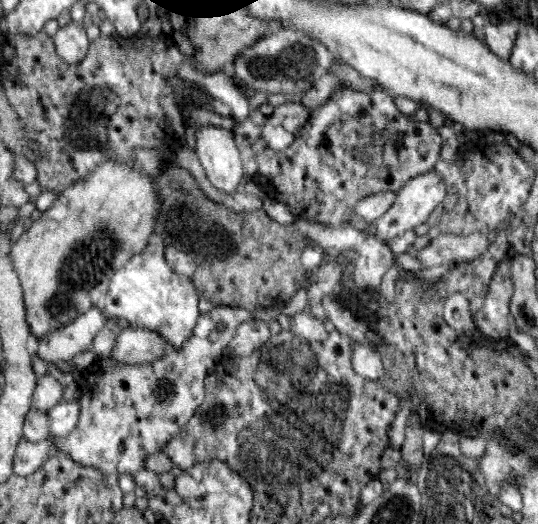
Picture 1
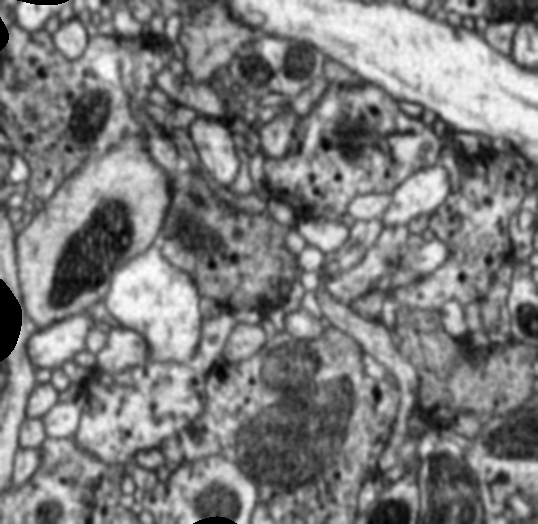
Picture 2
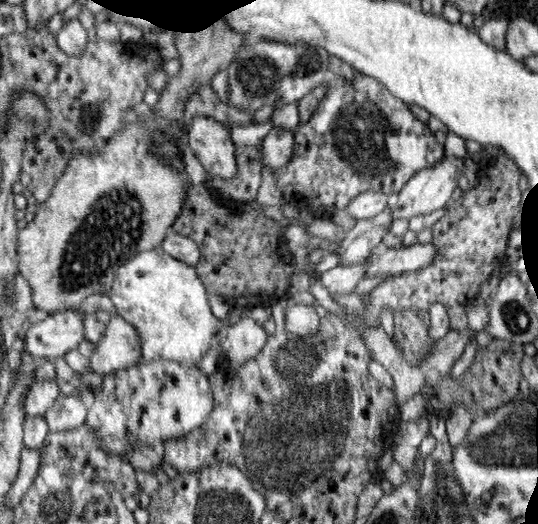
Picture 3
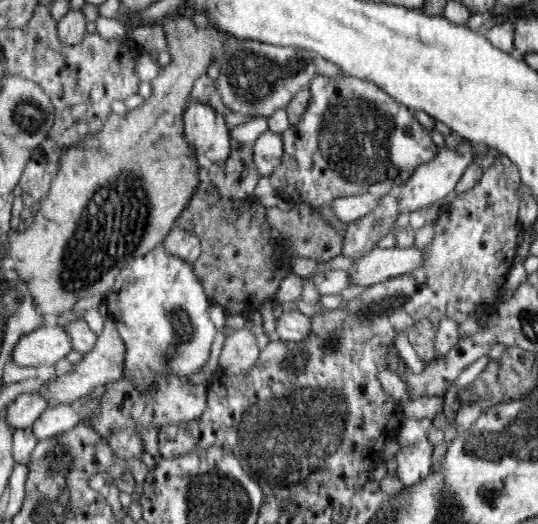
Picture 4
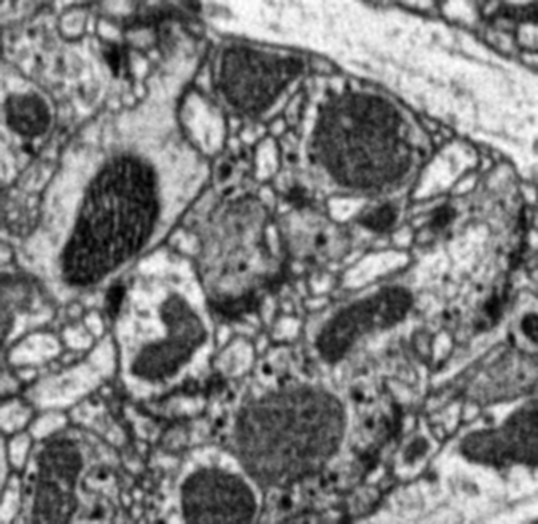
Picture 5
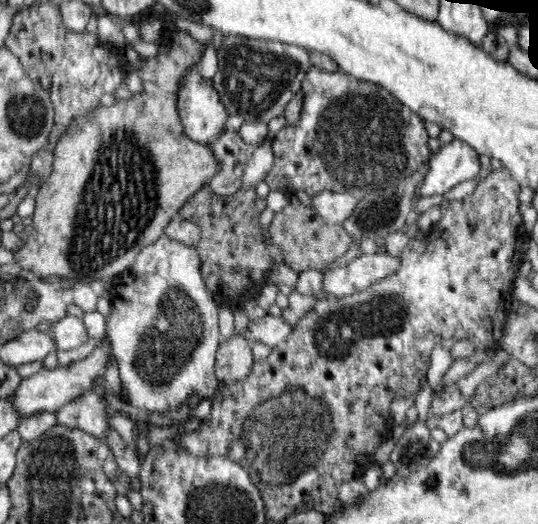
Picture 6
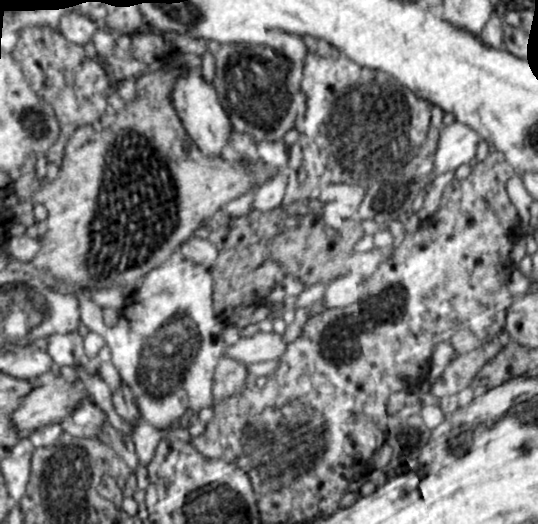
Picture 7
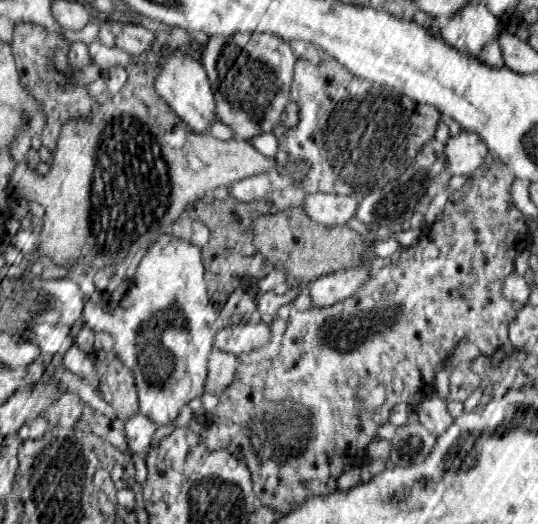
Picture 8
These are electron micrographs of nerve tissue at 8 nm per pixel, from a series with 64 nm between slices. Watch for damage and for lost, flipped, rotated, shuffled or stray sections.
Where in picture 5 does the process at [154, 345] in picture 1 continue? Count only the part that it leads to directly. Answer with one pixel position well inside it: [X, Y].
[60, 392]

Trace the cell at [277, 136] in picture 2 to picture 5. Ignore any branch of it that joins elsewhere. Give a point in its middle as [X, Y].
[266, 163]

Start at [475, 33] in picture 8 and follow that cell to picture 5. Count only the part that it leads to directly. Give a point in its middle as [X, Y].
[457, 8]

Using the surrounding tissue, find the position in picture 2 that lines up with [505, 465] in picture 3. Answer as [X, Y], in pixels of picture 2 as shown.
[510, 457]

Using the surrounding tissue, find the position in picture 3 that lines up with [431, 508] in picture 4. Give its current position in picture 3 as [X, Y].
[429, 514]

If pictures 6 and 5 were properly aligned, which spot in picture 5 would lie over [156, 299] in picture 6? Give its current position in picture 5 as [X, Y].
[155, 307]

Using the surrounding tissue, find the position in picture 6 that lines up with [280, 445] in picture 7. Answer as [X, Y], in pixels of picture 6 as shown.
[279, 438]

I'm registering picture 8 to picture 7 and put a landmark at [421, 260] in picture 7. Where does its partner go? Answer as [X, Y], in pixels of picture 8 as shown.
[422, 269]

